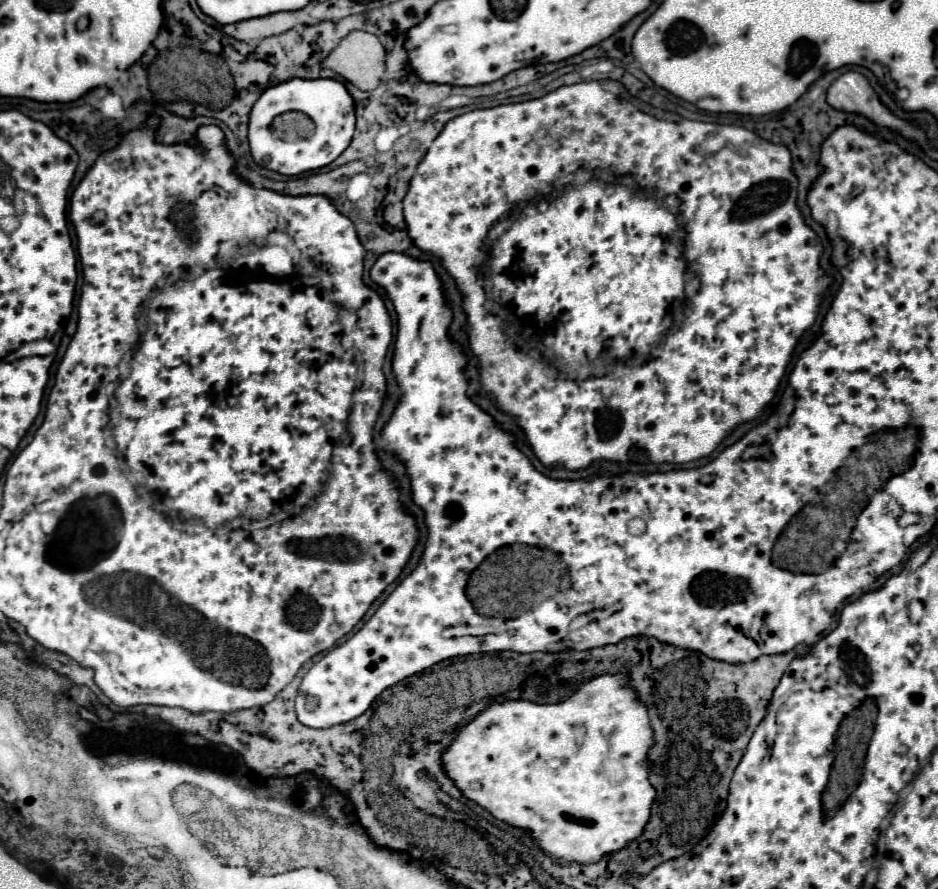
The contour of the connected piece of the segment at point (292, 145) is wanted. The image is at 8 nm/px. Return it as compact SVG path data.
M288 79L268 87L250 111L248 141L258 165L282 175L298 175L330 165L352 141L354 99L336 79Z

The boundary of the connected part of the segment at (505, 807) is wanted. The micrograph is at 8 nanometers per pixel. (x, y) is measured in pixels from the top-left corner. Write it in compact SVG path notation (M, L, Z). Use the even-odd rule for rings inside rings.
M618 673L618 675L604 675L604 677L596 677L588 683L584 683L568 701L558 703L558 705L536 705L530 701L506 701L506 703L492 703L490 707L486 707L472 723L468 723L458 737L454 739L454 743L448 747L448 751L442 755L442 763L444 769L448 773L450 779L454 779L454 783L460 787L460 791L472 799L474 803L478 803L480 807L488 809L494 817L506 821L508 825L520 827L520 829L528 829L530 835L538 841L540 849L548 855L554 855L554 859L558 863L570 863L570 861L578 861L578 863L592 863L598 861L602 855L622 849L626 843L630 843L632 839L636 839L648 817L650 817L650 807L652 801L656 797L656 791L650 787L648 783L648 761L646 761L646 753L652 745L652 729L650 729L650 721L648 721L648 713L646 707L638 701L636 693L628 687L624 687L626 675ZM576 727L584 729L582 741L578 741L578 733Z

